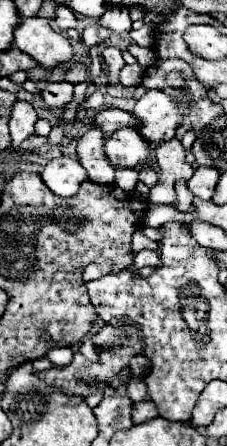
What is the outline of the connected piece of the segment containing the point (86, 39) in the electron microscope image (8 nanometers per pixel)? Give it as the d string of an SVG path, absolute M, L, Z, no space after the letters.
M91 23L89 27L85 27L85 29L83 29L83 45L85 45L85 47L99 45L99 43L103 43L109 35L111 35L111 31L109 31L109 29L101 27L99 23Z

